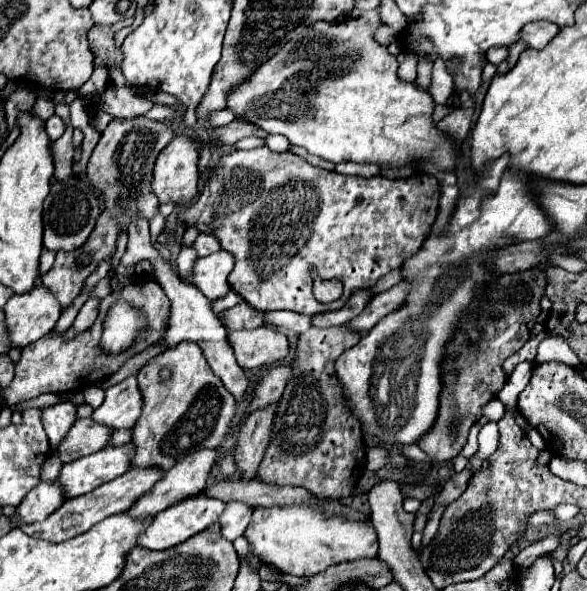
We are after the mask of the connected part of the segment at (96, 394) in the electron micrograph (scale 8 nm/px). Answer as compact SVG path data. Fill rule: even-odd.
M91 386L84 391L85 403L89 404L93 409L98 408L104 400L104 390Z

